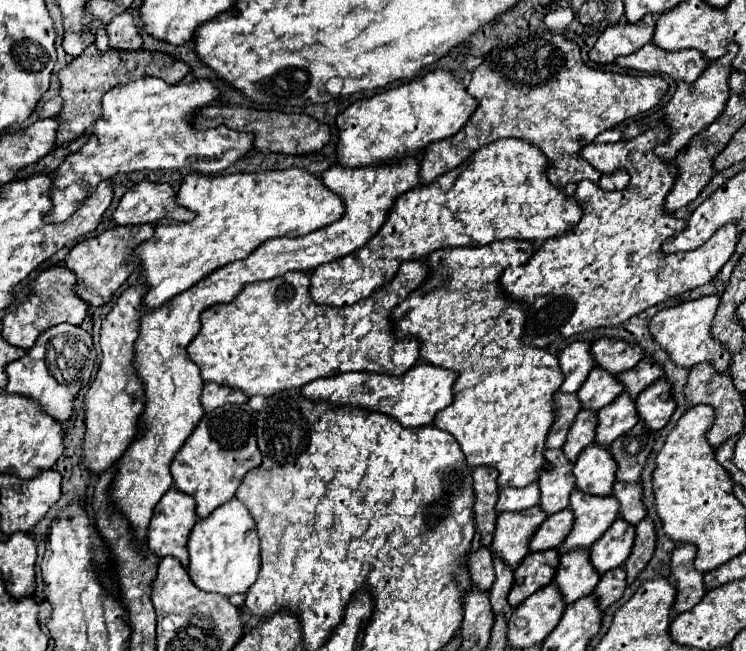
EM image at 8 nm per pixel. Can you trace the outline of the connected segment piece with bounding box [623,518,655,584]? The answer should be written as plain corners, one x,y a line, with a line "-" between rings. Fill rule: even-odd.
643,518
635,526
633,552
623,564
623,570
627,572
627,584
631,584
637,578
637,574
647,566
653,552
655,552
655,528
653,528
651,518

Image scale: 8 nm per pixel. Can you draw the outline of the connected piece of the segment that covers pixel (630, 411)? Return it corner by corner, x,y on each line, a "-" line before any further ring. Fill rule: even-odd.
627,392
617,396
609,406
597,412
597,436
595,444
609,446
615,438
629,432
639,422
635,402

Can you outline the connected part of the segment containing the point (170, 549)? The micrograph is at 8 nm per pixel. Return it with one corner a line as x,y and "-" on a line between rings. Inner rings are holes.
169,490
153,510
147,534
149,550
159,558
173,556
187,566
187,538
195,522
195,500
179,490

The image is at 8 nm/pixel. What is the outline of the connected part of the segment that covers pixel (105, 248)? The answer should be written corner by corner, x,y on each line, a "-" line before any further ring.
141,224
141,226
117,226
111,230
105,230
103,234
83,240
73,246
73,250
65,258
65,266
71,268
77,274
75,294
83,298
91,306
107,304
115,290
129,278
129,274
135,270
133,262
133,248
139,246
143,240
151,238
155,232
153,224

